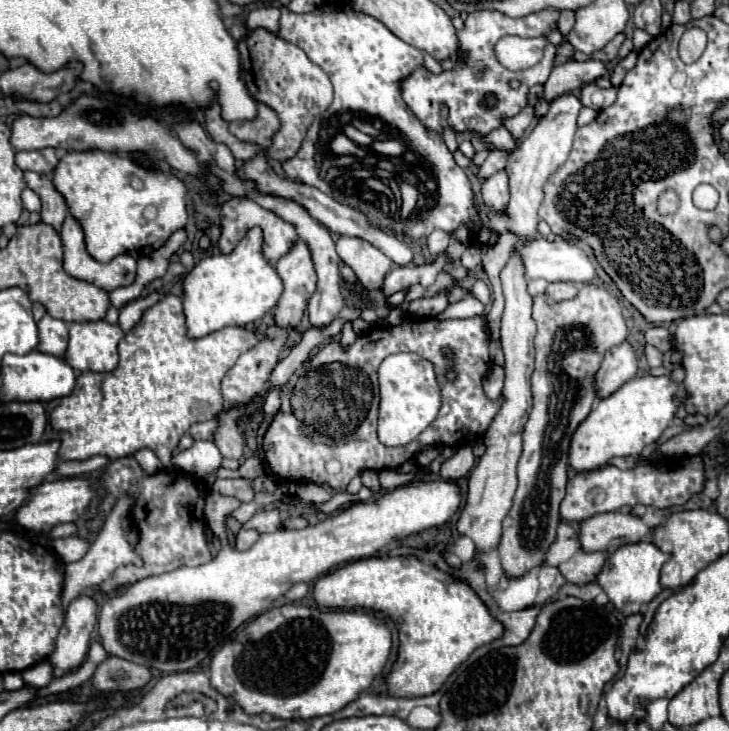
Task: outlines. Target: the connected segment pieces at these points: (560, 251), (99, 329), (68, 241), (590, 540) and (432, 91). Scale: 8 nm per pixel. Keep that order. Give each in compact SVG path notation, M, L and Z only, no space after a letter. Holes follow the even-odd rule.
M532 239L526 245L518 247L516 253L524 263L526 279L546 279L546 281L572 281L572 283L588 283L596 277L594 265L586 251L578 243L568 241L548 241L548 239Z
M84 321L68 327L68 349L64 361L74 371L96 371L108 373L118 365L118 343L124 331L108 321Z
M70 215L66 217L62 229L60 229L60 239L62 239L62 251L64 251L64 257L62 257L62 265L64 265L64 271L74 277L74 279L80 279L80 281L86 281L86 283L92 283L104 291L114 291L118 287L128 287L134 283L136 279L136 259L132 255L118 255L114 257L110 263L100 263L96 259L92 259L86 251L86 245L84 245L84 231L80 229L78 221L72 219Z
M600 513L580 521L578 539L582 539L582 551L616 551L620 545L644 541L650 535L650 527L646 527L638 517L630 513Z
M554 7L530 13L520 19L512 19L508 15L496 13L496 11L476 11L470 13L464 29L458 31L460 47L468 53L468 63L456 63L452 71L442 71L440 75L430 73L428 69L420 67L408 81L402 85L404 103L410 107L410 111L430 129L442 131L444 127L452 127L454 131L476 131L476 133L490 133L492 129L500 127L500 123L508 117L514 117L520 113L528 103L528 89L536 83L546 83L552 65L554 65L554 45L546 45L544 57L540 63L536 63L530 69L524 71L508 71L498 65L498 59L494 55L494 45L504 35L524 35L524 37L540 37L550 31L550 27L558 25L560 11ZM518 79L522 85L518 89L510 87L510 81ZM440 105L448 107L448 117L442 119Z

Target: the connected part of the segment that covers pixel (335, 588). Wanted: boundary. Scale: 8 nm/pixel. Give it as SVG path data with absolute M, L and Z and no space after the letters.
M412 555L388 557L388 559L368 557L368 559L346 563L344 567L336 569L334 573L320 577L314 585L312 595L320 607L376 609L376 611L388 615L396 623L400 647L398 647L398 657L392 665L392 671L386 677L390 697L424 697L424 695L436 693L442 687L442 683L450 677L450 673L460 663L464 663L474 649L500 637L500 623L490 617L490 613L486 611L486 607L482 605L478 595L466 583L452 579L450 575L442 573L436 567L422 563L420 559L416 559Z

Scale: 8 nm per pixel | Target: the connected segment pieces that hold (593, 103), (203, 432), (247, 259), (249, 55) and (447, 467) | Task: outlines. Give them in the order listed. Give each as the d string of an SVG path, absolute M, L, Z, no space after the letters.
M594 83L582 87L582 103L596 111L610 107L616 101L616 95L618 95L618 87L614 85L610 89L600 89Z
M218 417L204 421L204 423L196 423L190 427L190 437L192 439L204 439L204 441L214 441L214 431L218 427Z
M250 229L248 235L228 255L208 255L182 281L182 305L186 317L186 333L190 339L204 337L218 329L236 325L244 327L272 311L280 293L282 281L276 269L262 257L262 233Z
M256 29L244 37L238 43L238 49L242 59L242 75L252 97L272 107L282 121L282 129L274 135L274 141L266 153L276 161L286 161L300 149L308 125L314 121L314 113L324 113L332 103L332 83L318 65L312 65L312 61L304 57L304 51L300 47L264 29Z
M462 447L452 459L445 461L440 469L440 476L446 481L456 481L460 477L464 477L472 467L474 467L476 459L472 455L470 447Z

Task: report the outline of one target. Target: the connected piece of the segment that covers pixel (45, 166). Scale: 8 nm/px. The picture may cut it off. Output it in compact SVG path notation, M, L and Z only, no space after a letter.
M38 149L38 151L18 151L14 159L16 167L22 171L36 171L44 175L52 175L54 167L58 165L58 157L54 149Z

